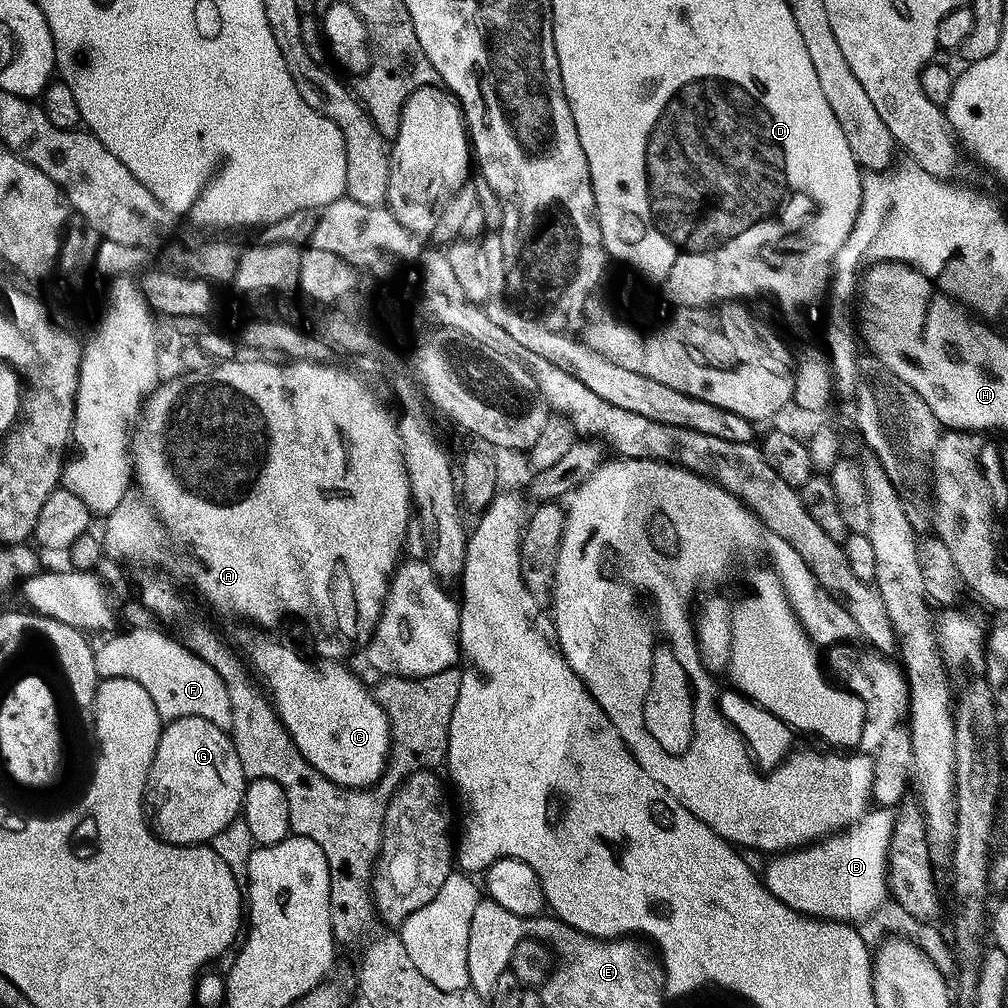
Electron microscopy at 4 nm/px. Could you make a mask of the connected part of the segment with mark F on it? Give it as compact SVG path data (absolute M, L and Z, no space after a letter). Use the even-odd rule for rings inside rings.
M129 627L129 632L120 632L110 637L101 648L97 647L95 657L98 676L106 680L130 678L130 682L138 682L138 686L150 694L150 702L154 702L161 721L201 716L220 724L220 712L226 714L231 711L228 691L220 676L212 666L198 658L198 654L191 652L187 644L152 627Z

